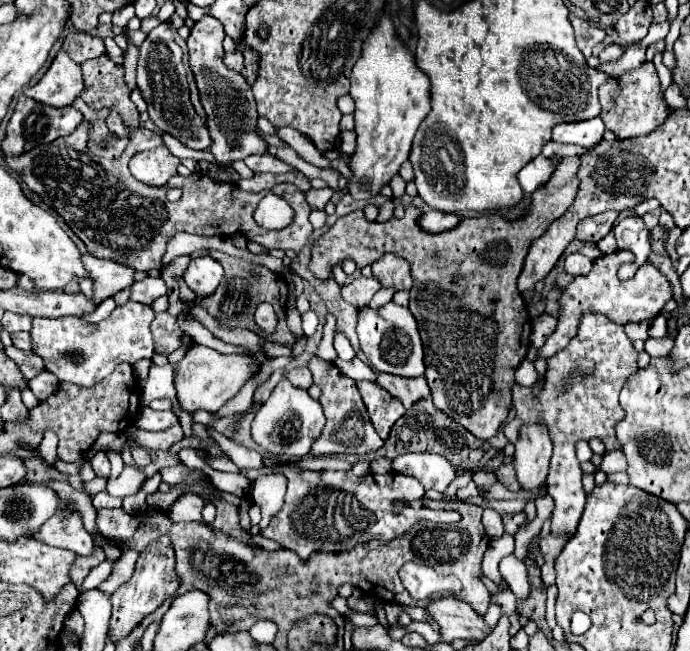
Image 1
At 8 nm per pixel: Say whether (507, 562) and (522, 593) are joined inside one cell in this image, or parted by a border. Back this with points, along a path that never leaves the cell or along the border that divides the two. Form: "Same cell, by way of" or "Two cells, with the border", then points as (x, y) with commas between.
Same cell, by way of (517, 578)

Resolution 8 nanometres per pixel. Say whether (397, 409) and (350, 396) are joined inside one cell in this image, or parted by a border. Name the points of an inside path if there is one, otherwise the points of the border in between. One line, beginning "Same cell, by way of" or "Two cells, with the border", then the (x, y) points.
Two cells, with the border (357, 382), (356, 385), (366, 404), (366, 409), (374, 424), (374, 429), (384, 440)

